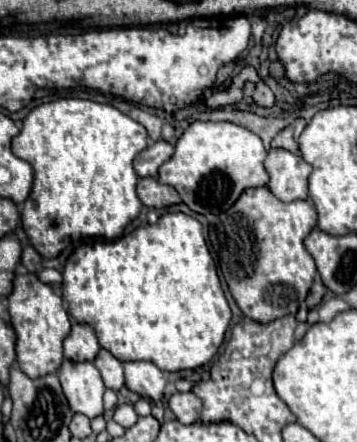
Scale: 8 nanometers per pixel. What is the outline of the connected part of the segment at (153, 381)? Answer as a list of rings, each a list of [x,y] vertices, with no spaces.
[[[128,361],[124,363],[126,387],[140,397],[148,397],[154,403],[162,399],[168,379],[152,361]]]

